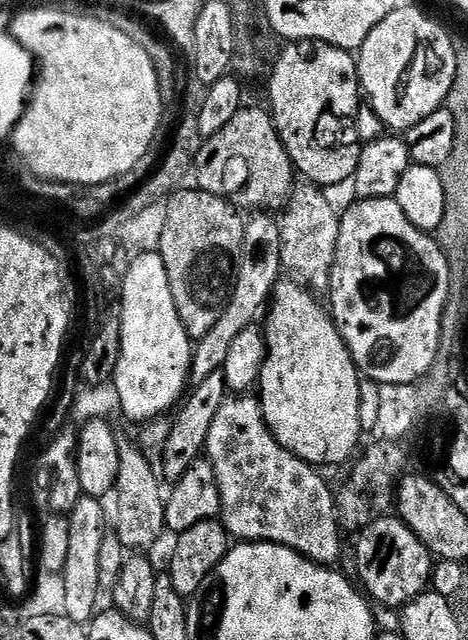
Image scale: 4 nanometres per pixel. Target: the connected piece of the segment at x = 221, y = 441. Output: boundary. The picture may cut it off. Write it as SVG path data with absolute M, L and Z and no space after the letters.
M233 394L222 402L207 433L204 455L213 469L221 495L219 520L234 541L282 544L284 548L295 550L309 560L333 562L341 548L337 535L343 532L337 523L334 489L325 485L324 478L317 473L320 471L314 465L300 460L273 437L256 395Z

